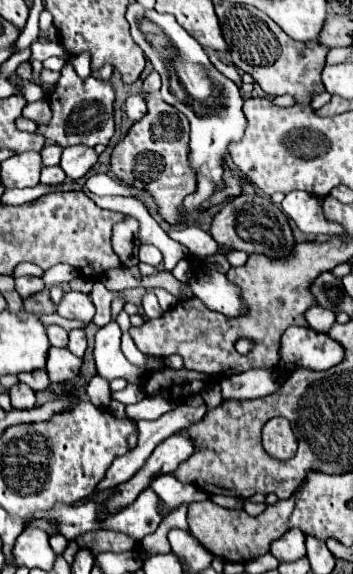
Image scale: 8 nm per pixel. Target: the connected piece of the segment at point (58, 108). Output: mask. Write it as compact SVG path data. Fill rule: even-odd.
M67 62L61 70L61 78L55 84L55 90L49 94L49 106L51 106L51 122L37 124L27 118L17 118L17 128L25 132L37 132L45 136L47 140L67 148L73 144L85 144L85 146L107 146L111 136L115 134L113 124L113 102L115 102L115 90L109 80L99 80L93 76L87 76L85 80L77 76L71 62Z

